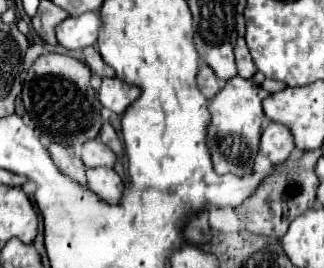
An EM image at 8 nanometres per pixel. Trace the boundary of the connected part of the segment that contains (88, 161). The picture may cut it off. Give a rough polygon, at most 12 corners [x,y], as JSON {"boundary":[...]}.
{"boundary":[[98,138],[82,146],[86,168],[114,166],[116,154]]}

